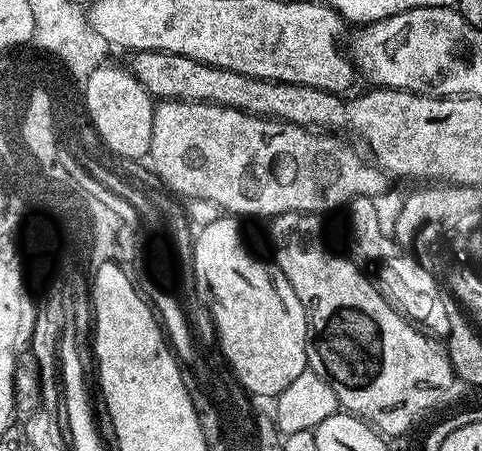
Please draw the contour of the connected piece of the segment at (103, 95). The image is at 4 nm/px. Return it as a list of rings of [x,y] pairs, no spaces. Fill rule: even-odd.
[[[109,63],[96,64],[83,84],[83,90],[83,106],[88,120],[111,149],[109,151],[113,155],[144,160],[151,152],[152,113],[155,103],[130,70]]]

